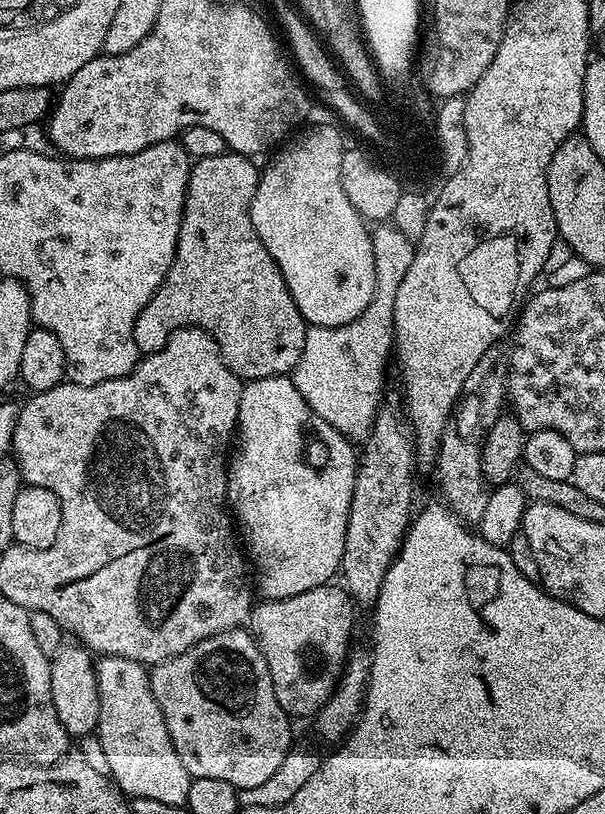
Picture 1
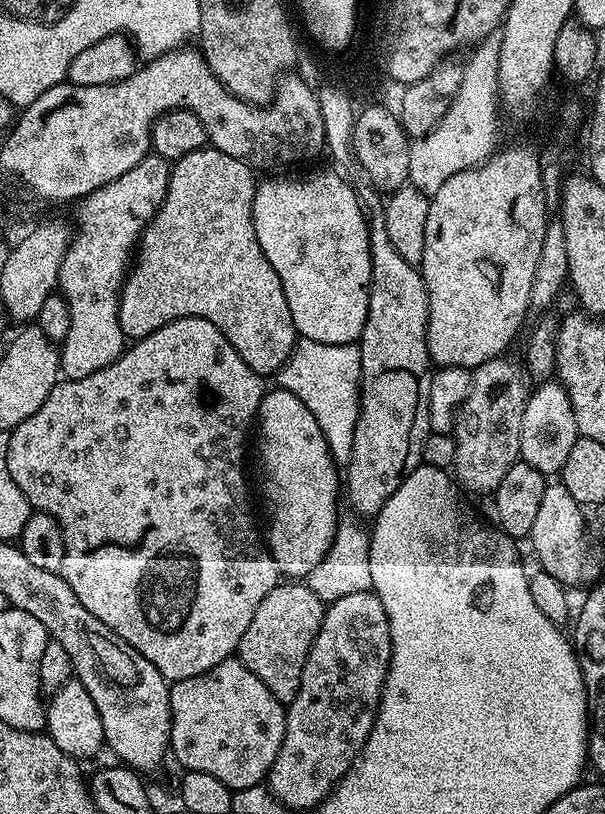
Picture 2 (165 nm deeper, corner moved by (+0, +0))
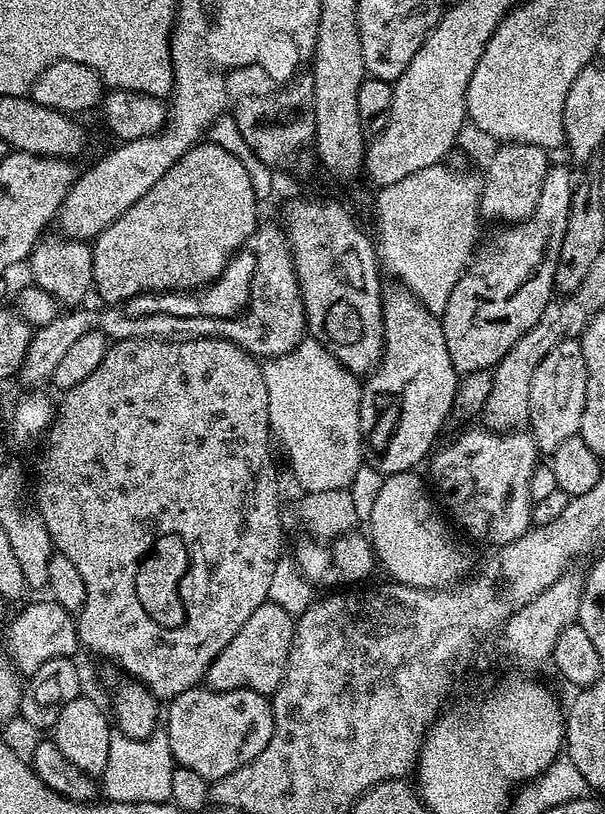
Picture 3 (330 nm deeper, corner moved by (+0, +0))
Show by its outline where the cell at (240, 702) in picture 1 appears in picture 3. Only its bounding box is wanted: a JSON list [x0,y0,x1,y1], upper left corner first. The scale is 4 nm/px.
[166,686,274,782]

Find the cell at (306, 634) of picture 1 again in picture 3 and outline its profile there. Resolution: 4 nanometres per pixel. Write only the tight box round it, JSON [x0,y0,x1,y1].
[207,602,296,697]

